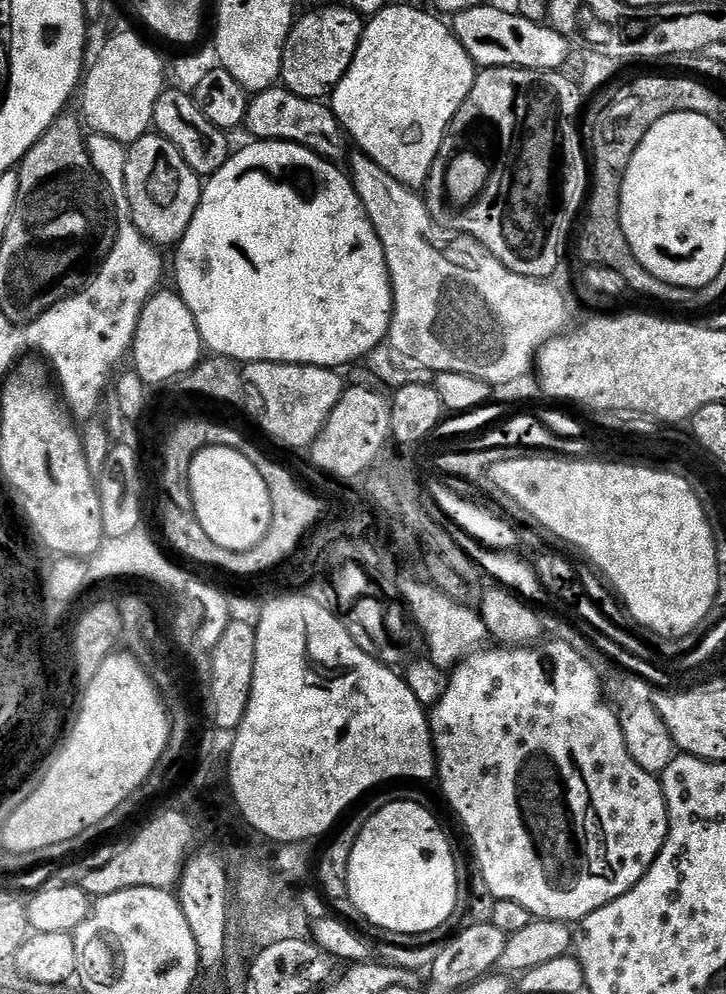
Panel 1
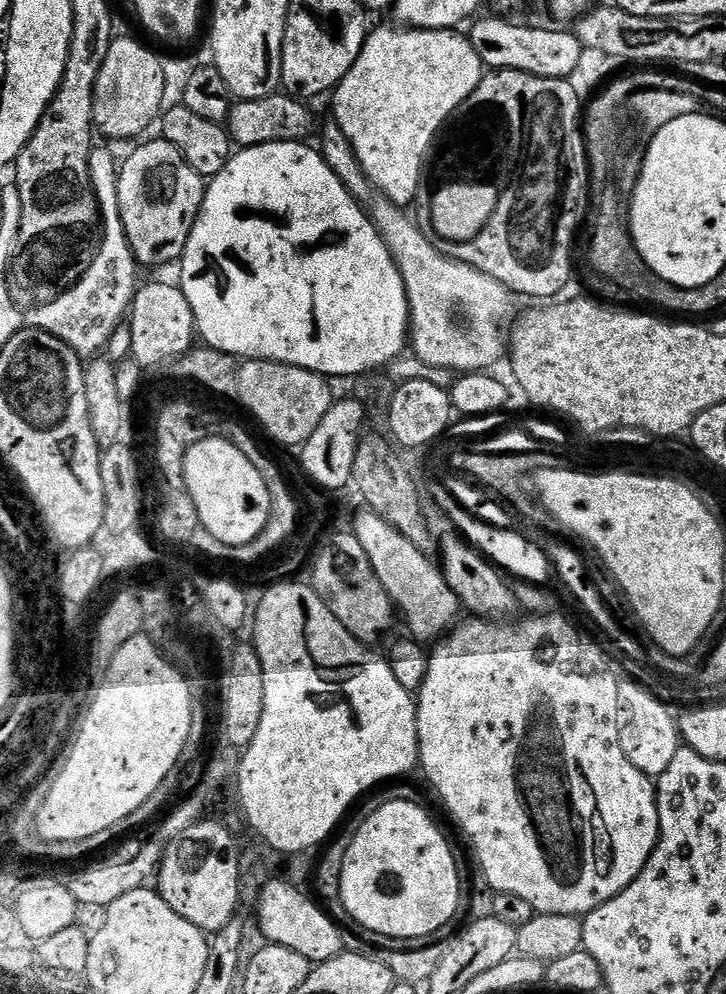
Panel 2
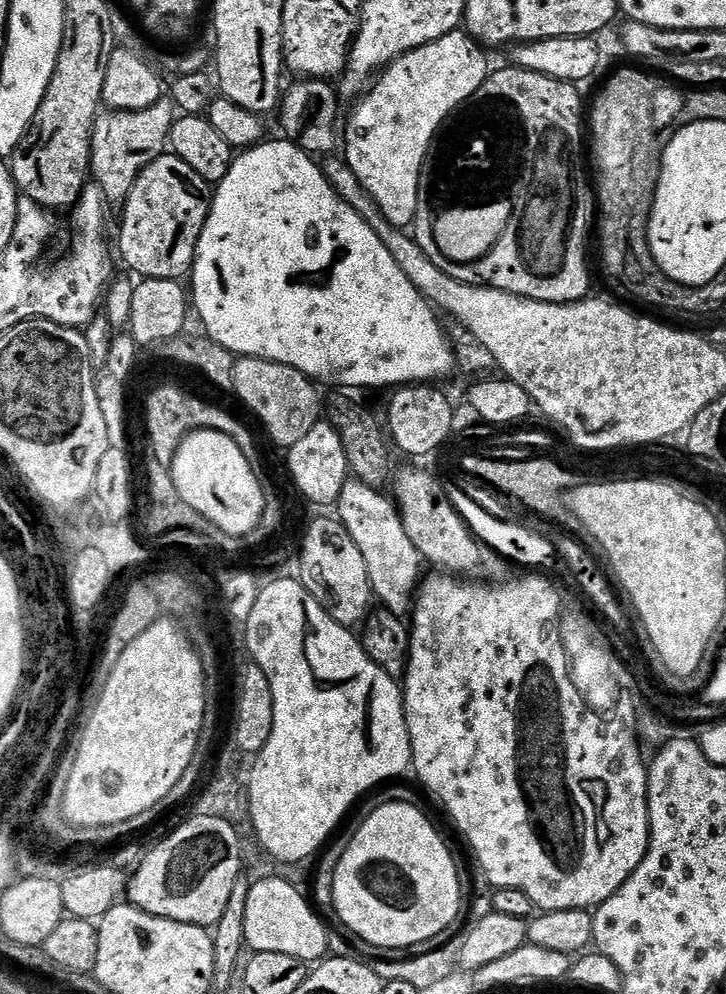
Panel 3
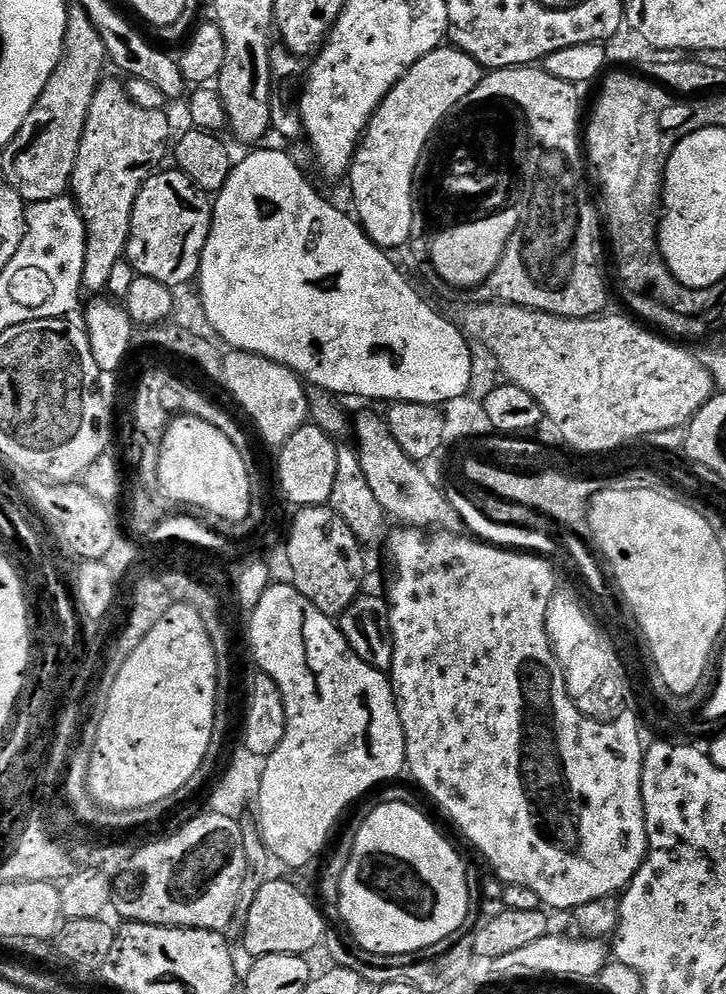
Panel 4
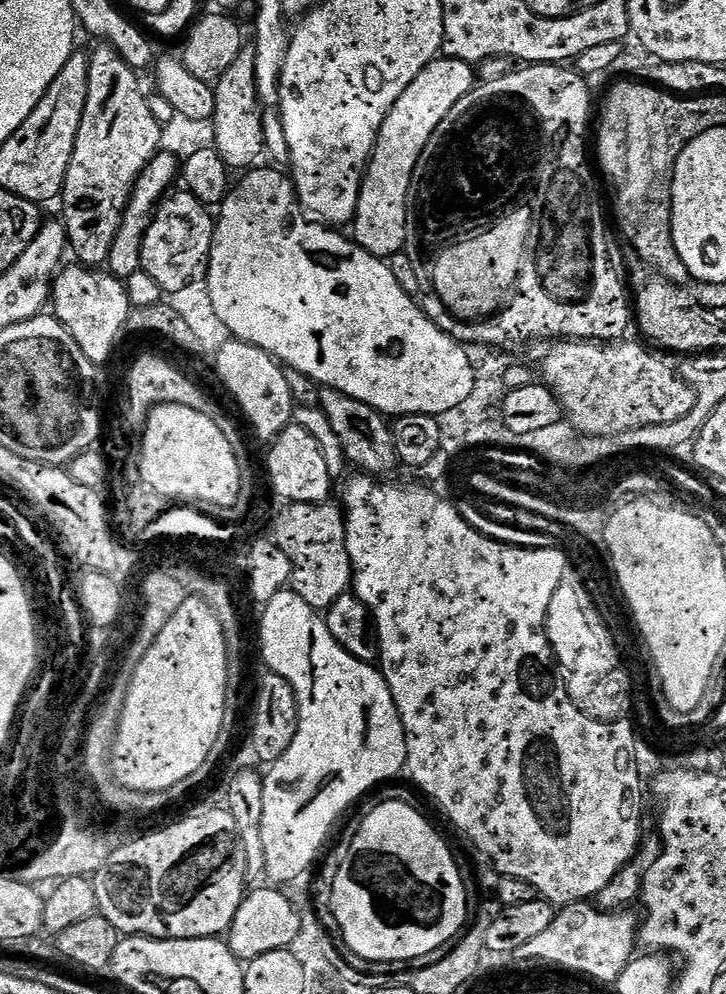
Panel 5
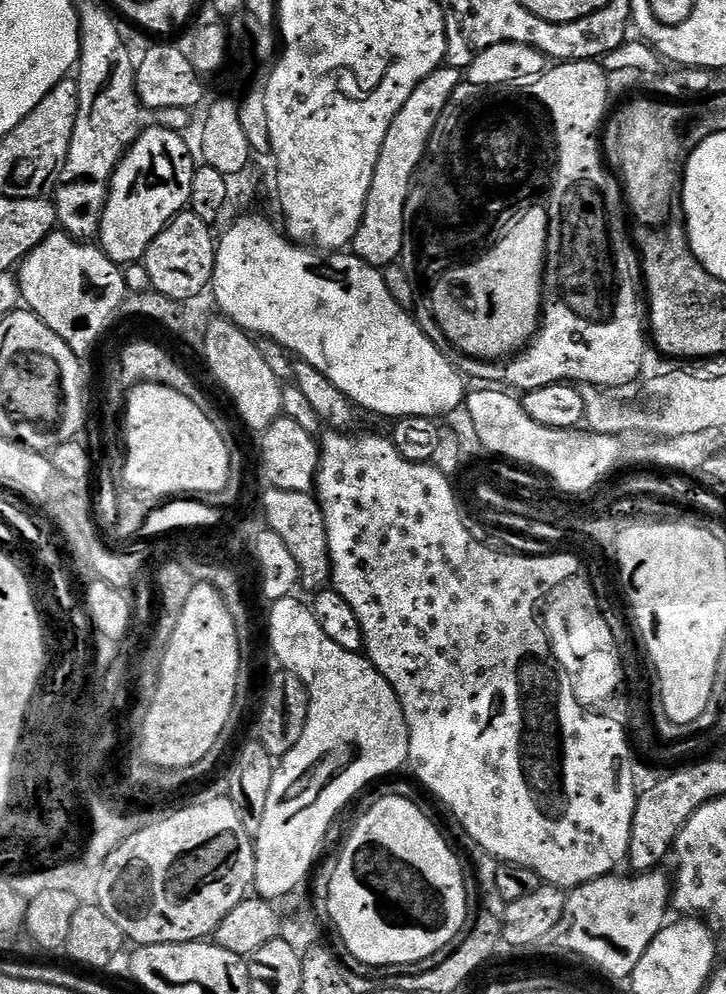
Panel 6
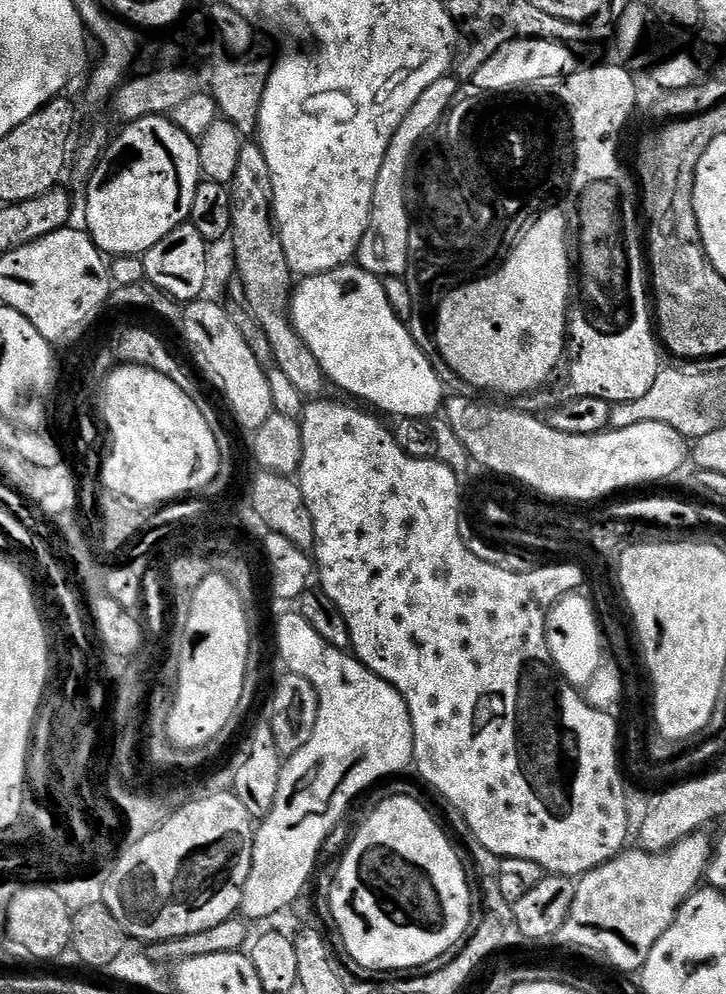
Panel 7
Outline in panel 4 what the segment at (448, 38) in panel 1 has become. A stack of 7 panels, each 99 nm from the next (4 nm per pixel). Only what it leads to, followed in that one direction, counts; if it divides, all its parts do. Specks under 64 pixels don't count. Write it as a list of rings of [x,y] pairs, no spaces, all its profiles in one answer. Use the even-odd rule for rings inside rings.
[[[435,48],[426,54],[426,58],[410,66],[407,74],[395,84],[390,94],[386,94],[370,118],[346,180],[352,183],[352,200],[356,203],[355,219],[378,247],[393,250],[413,239],[416,167],[424,147],[446,114],[467,100],[470,90],[474,90],[474,86],[478,86],[485,75],[481,61],[470,58],[470,54],[461,48]]]

